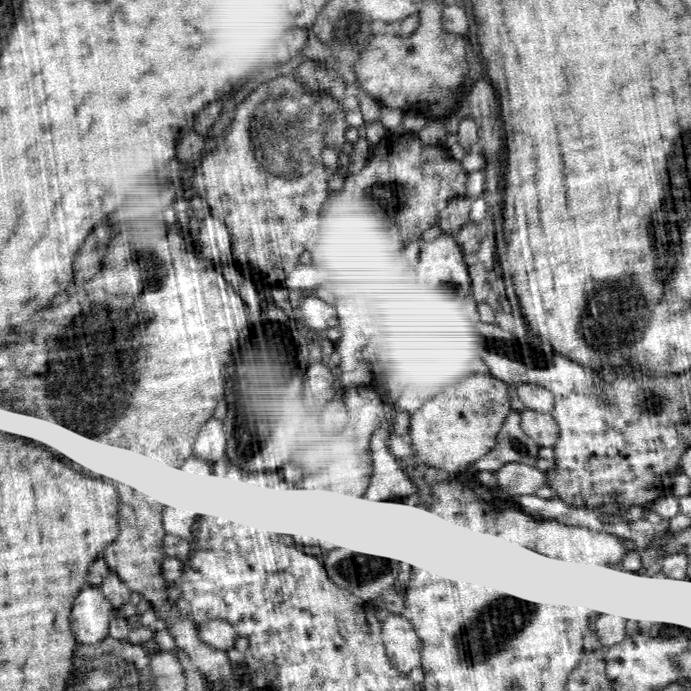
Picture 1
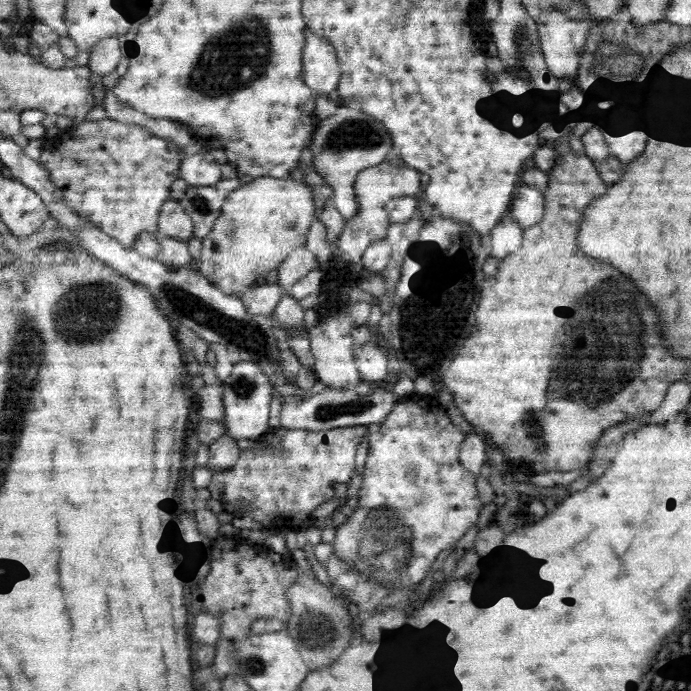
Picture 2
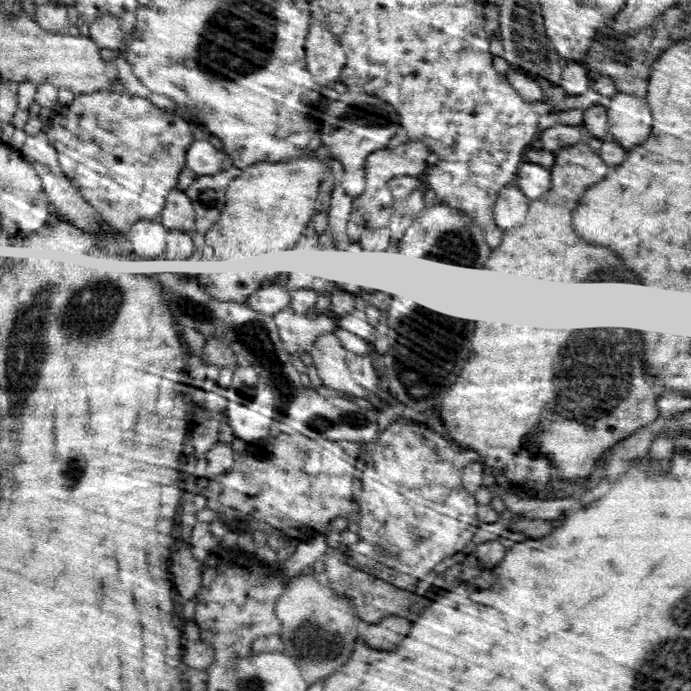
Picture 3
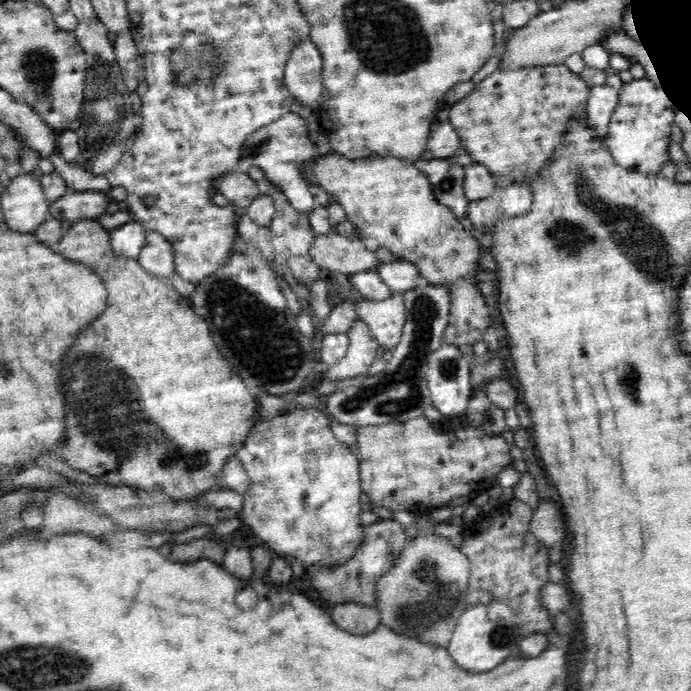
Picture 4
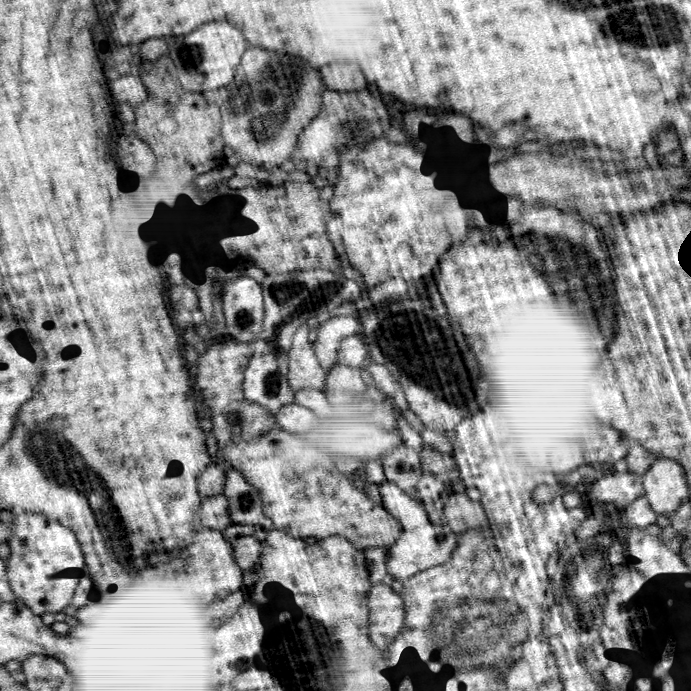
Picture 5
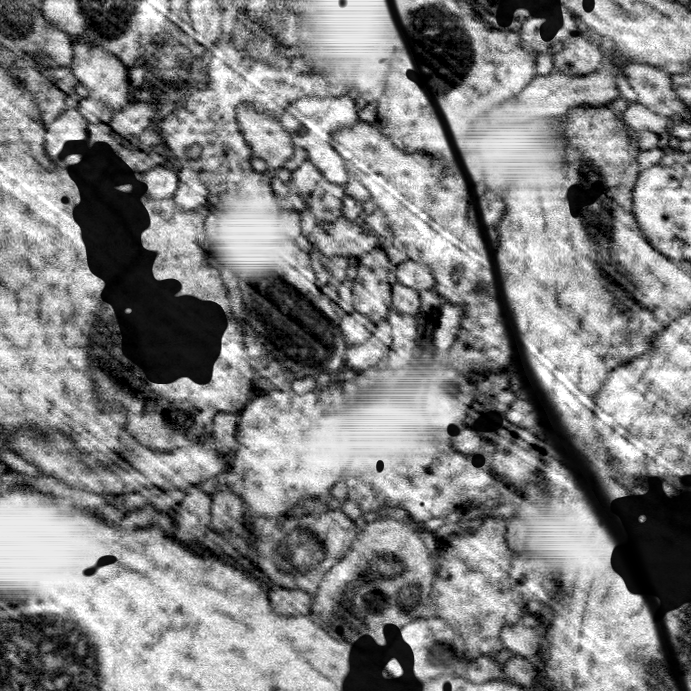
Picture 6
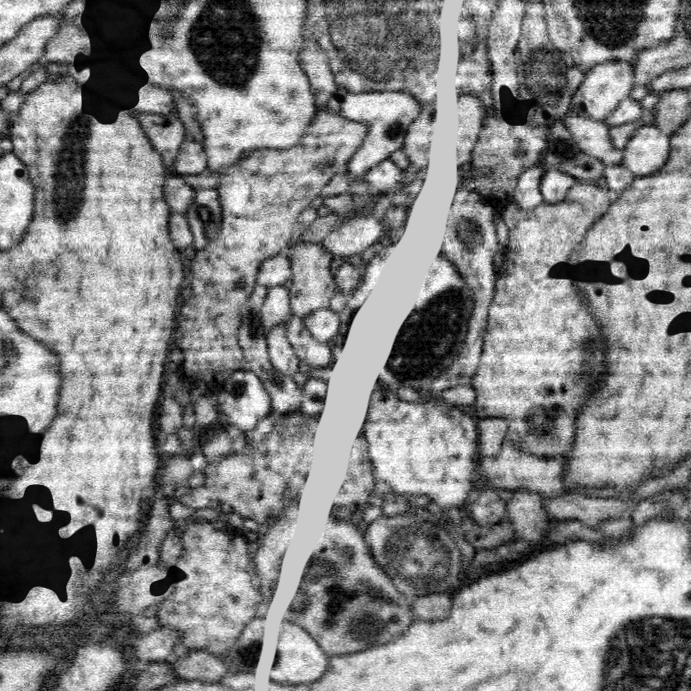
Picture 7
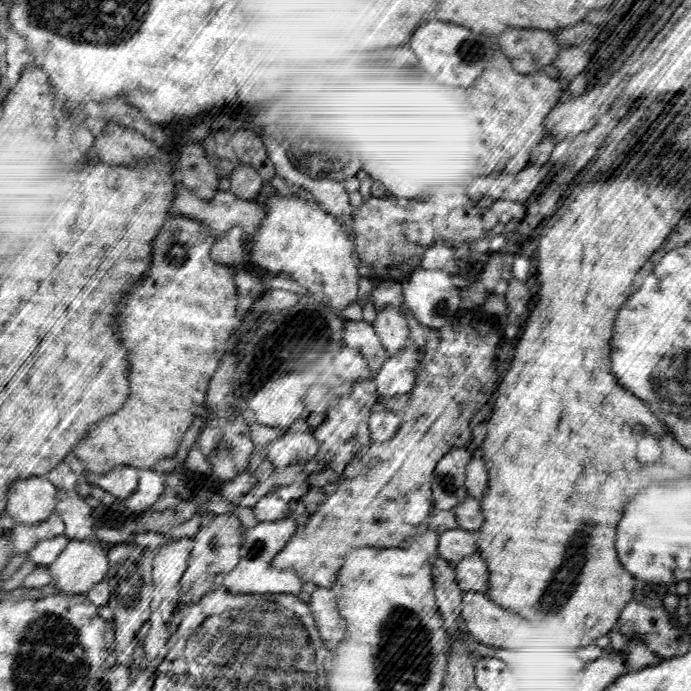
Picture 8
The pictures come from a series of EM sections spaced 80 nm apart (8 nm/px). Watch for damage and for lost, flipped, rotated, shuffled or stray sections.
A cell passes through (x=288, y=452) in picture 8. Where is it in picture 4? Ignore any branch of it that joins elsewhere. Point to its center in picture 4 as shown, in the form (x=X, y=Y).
(x=331, y=253)

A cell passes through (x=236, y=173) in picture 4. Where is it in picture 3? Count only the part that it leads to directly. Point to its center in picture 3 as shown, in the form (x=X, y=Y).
(x=373, y=210)

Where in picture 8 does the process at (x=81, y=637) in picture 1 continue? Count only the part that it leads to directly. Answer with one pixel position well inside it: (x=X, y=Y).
(x=31, y=501)

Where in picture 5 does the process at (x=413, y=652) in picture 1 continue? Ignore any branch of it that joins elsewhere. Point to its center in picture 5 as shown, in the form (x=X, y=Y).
(x=387, y=611)

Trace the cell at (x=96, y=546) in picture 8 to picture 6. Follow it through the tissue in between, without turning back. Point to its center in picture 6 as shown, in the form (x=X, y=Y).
(x=106, y=77)

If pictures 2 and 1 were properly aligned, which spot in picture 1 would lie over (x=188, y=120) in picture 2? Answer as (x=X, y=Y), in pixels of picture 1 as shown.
(x=536, y=528)

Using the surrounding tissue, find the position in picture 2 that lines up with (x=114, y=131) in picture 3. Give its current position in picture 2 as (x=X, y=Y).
(x=112, y=149)

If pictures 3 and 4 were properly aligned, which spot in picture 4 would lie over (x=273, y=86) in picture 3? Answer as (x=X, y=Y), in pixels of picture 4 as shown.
(x=362, y=88)

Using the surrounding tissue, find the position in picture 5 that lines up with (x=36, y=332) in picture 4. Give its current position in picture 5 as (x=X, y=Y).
(x=653, y=361)

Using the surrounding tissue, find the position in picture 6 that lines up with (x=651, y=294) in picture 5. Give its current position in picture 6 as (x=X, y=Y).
(x=42, y=328)

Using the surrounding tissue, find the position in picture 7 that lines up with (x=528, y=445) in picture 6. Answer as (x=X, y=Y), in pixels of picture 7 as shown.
(x=172, y=451)

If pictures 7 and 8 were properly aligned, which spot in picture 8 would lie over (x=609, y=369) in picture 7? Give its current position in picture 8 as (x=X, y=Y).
(x=98, y=292)

